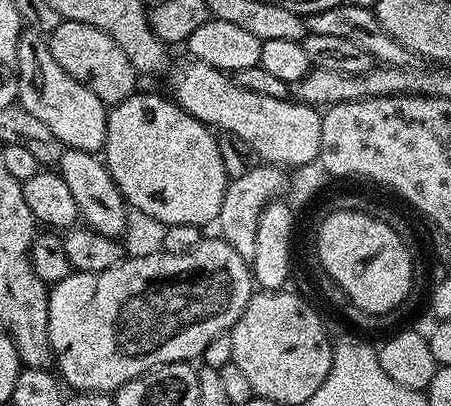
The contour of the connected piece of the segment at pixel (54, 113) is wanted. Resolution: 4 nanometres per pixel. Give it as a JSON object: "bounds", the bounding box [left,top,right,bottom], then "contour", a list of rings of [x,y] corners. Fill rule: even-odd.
{"bounds":[17,33,108,152],"contour":[[[23,33],[18,39],[18,98],[17,102],[32,117],[37,117],[57,137],[66,149],[80,149],[81,151],[101,152],[106,145],[106,117],[108,114],[107,104],[92,93],[80,81],[76,81],[52,57],[49,42],[41,34]]]}

